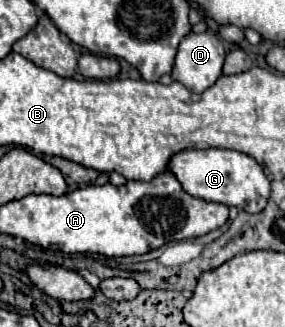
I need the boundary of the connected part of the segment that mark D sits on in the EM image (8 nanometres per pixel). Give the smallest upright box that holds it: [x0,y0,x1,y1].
[170,33,226,93]

